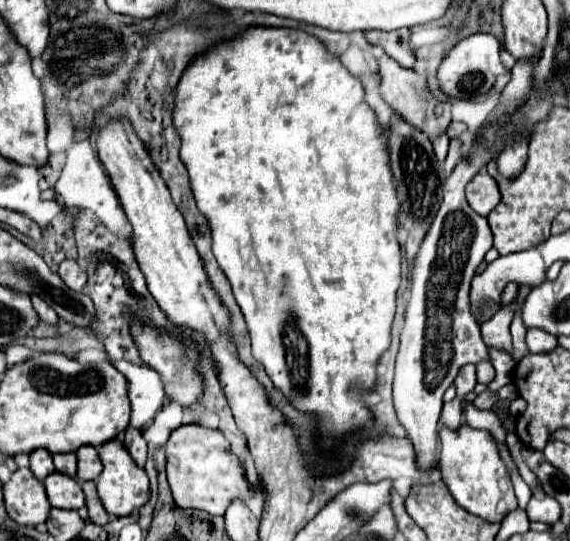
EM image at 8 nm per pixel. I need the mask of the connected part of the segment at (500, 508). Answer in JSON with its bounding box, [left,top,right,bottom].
[440,426,518,522]

